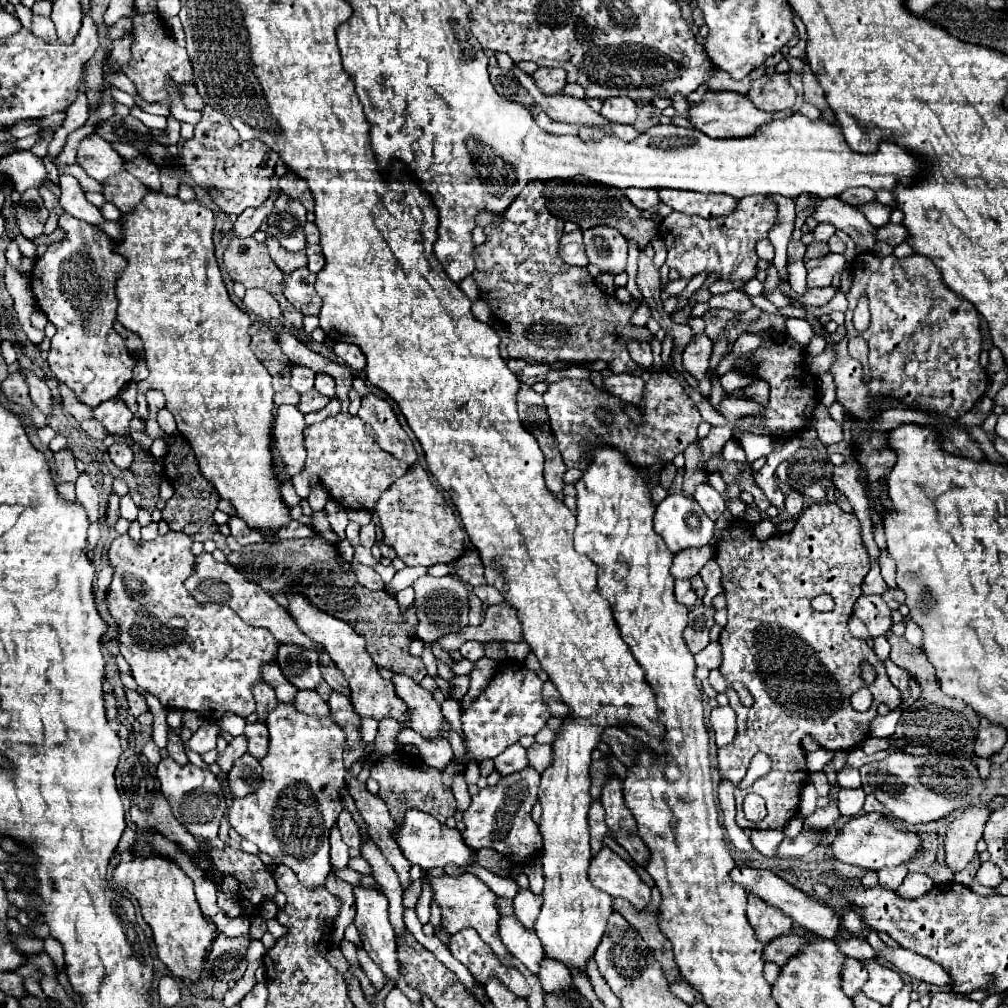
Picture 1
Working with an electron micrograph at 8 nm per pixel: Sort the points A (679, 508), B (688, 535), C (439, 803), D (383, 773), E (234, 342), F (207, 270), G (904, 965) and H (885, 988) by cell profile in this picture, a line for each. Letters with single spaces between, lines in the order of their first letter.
A B
C D
E F
G
H

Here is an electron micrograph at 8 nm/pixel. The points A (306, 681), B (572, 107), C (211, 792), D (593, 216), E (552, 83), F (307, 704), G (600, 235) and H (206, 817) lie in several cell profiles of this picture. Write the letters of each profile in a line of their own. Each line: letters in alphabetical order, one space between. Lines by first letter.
A
B
C H
D
E
F
G

